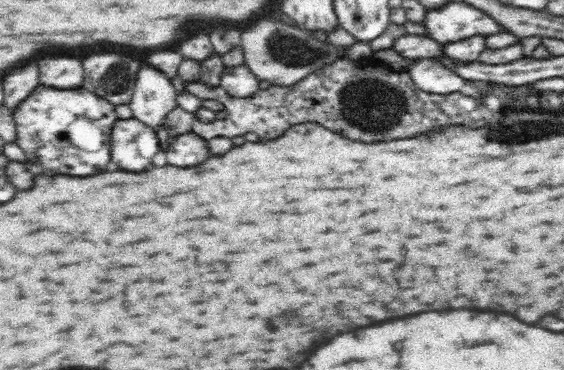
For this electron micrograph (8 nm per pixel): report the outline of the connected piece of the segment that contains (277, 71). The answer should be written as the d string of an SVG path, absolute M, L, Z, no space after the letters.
M258 21L250 29L242 33L239 47L242 50L244 65L260 82L268 81L272 87L290 87L308 77L326 62L338 58L331 39L323 39L310 35L297 27L288 27L284 23L274 21Z

